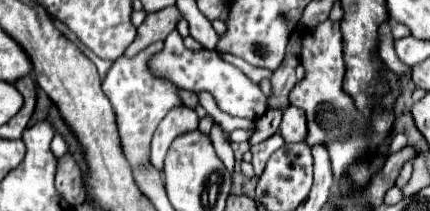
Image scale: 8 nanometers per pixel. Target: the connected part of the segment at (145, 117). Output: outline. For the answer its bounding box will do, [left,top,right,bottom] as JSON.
[102,43,182,195]

